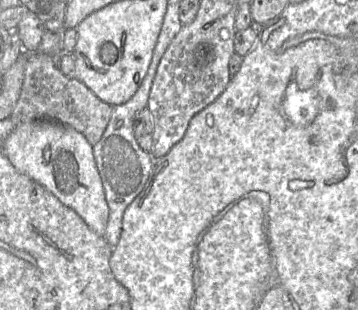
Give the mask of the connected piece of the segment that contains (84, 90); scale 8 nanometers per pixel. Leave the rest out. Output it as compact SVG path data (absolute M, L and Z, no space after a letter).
M40 52L28 54L20 96L9 118L15 127L36 120L55 121L83 134L94 146L106 130L112 106L99 99L80 80L64 75L58 67L59 58Z

